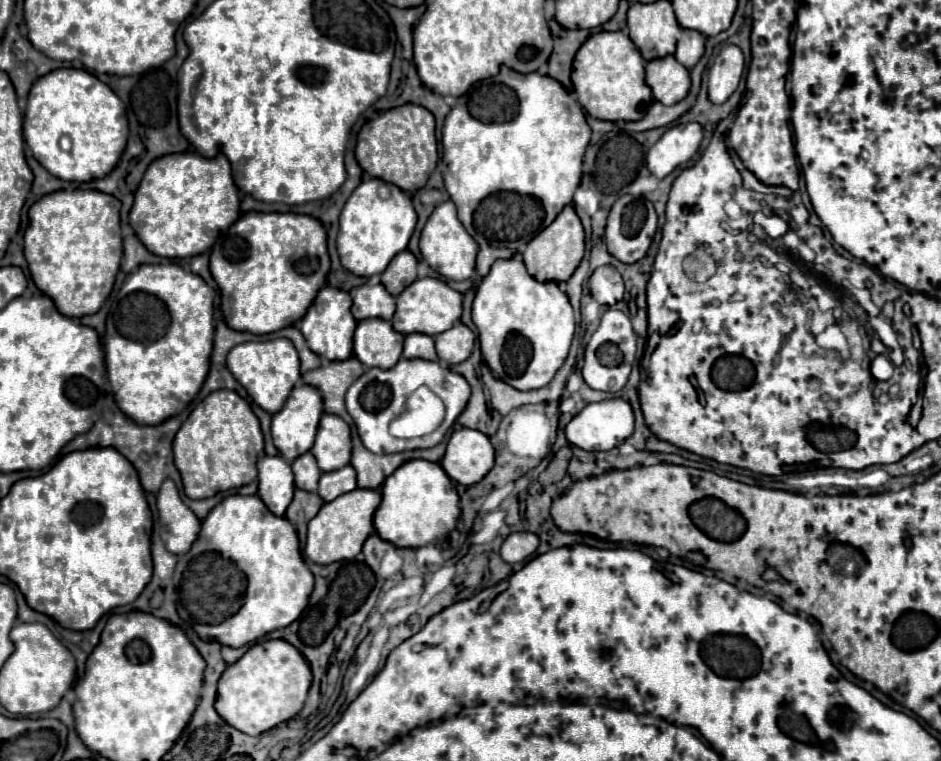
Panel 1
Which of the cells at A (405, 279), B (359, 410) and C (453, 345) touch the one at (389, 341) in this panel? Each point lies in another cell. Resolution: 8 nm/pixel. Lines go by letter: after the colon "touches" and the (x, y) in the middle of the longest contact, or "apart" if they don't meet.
A: apart
B: touches (383, 368)
C: apart

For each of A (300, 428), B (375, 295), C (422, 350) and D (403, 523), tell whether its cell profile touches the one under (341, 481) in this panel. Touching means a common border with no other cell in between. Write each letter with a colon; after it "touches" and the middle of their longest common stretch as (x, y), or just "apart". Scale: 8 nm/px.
A: apart
B: apart
C: apart
D: apart

